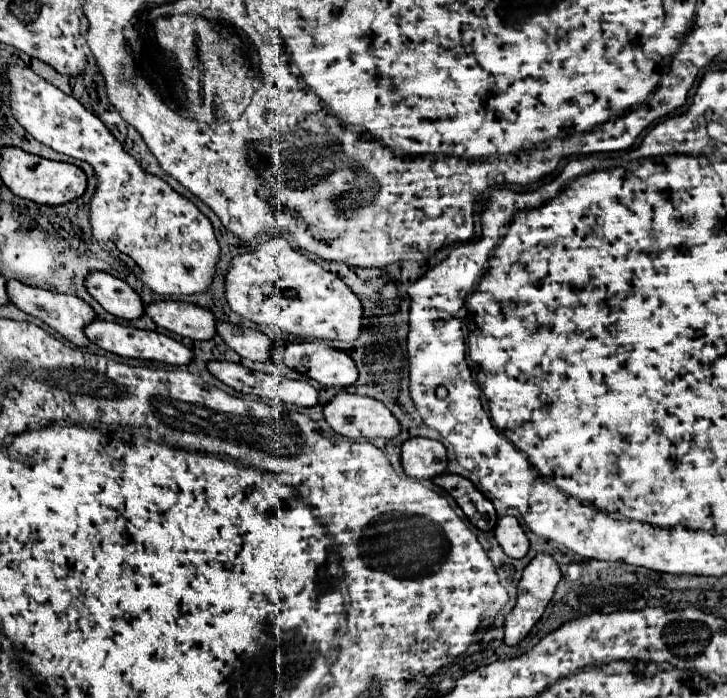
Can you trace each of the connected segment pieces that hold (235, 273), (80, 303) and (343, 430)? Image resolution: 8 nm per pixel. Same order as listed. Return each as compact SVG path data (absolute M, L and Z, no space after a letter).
M273 236L269 242L261 244L257 250L237 256L231 262L231 268L225 276L225 296L233 312L241 314L243 318L255 324L269 324L279 328L285 334L295 334L295 324L301 326L303 336L313 340L327 340L327 342L341 342L351 344L361 336L363 330L363 306L345 282L329 270L323 270L319 264L309 260L305 254L297 252L285 238Z
M9 280L9 298L11 302L23 310L29 316L35 316L39 320L43 320L45 324L49 324L55 332L59 332L63 338L67 338L71 344L79 346L79 348L87 348L91 342L89 338L85 338L85 326L89 326L89 322L97 320L95 310L81 298L77 296L67 296L67 294L59 294L59 292L49 292L49 290L39 290L27 284L21 284L19 280Z
M337 394L323 410L327 424L341 436L347 438L395 438L401 432L401 424L397 422L397 418L391 414L391 410L375 400L375 398L365 398L365 396L357 396L357 394Z

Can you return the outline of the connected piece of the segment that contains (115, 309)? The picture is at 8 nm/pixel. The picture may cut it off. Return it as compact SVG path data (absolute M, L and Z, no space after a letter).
M91 272L85 280L89 294L113 316L123 320L137 320L145 314L141 296L123 280L107 272Z

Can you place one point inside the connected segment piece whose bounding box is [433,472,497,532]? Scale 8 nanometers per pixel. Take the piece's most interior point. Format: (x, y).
(477, 508)

